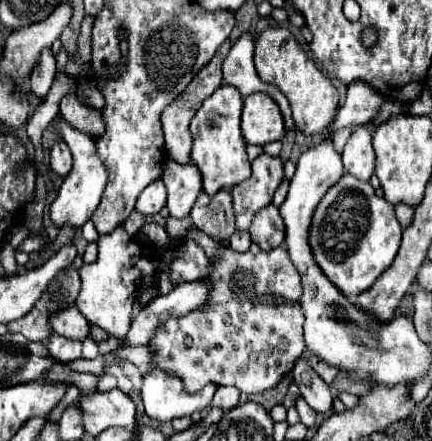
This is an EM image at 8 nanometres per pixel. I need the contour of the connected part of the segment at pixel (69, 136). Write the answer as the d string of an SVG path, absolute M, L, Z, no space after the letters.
M62 117L54 119L54 121L48 125L48 129L56 131L56 133L62 137L62 141L70 147L72 157L74 157L74 167L72 167L70 175L64 177L64 183L62 183L62 187L60 187L60 191L58 191L58 197L56 197L56 201L52 203L52 213L50 213L50 217L52 217L52 221L54 221L56 225L68 223L68 225L72 225L72 227L82 227L82 225L92 217L92 213L96 211L96 207L98 207L98 203L100 203L100 197L102 197L104 187L106 187L106 183L108 183L108 169L106 169L106 165L102 165L102 161L100 161L100 157L98 157L98 153L96 153L96 145L94 145L94 137L92 137L92 135L74 129L74 127L72 127L70 123L66 123Z

